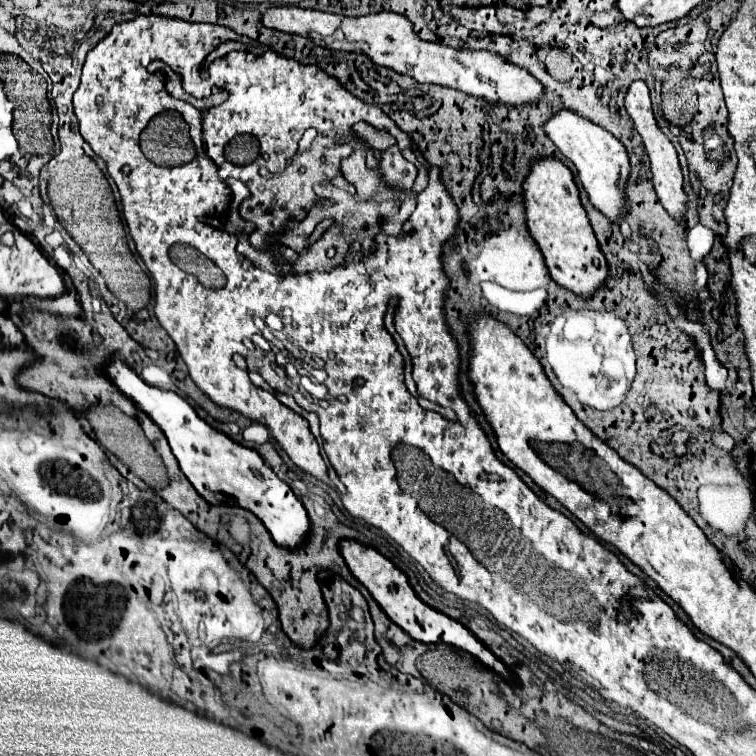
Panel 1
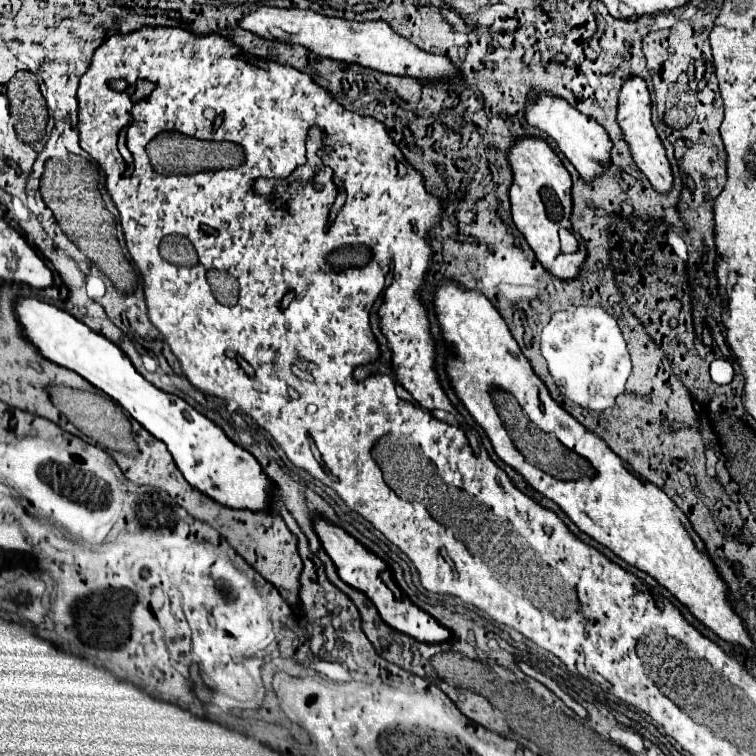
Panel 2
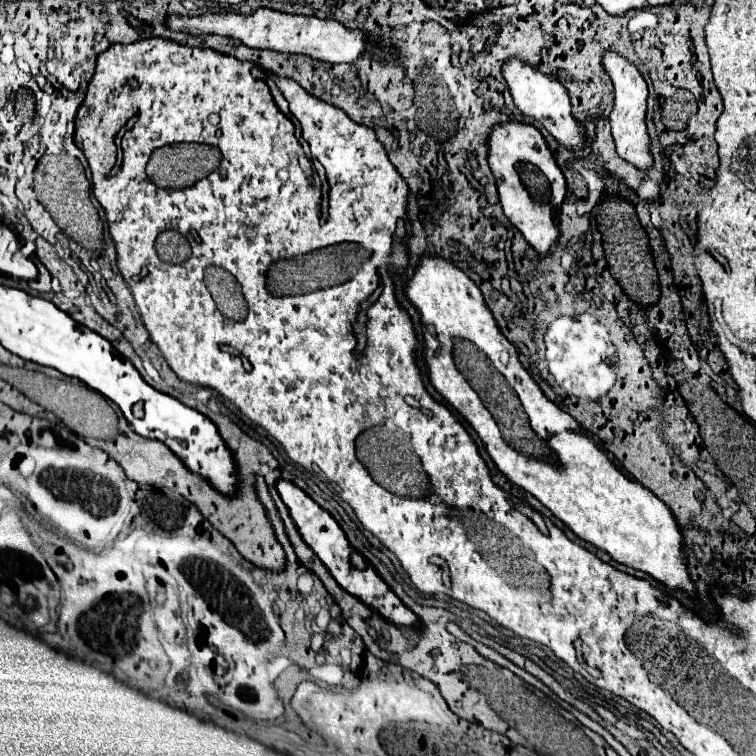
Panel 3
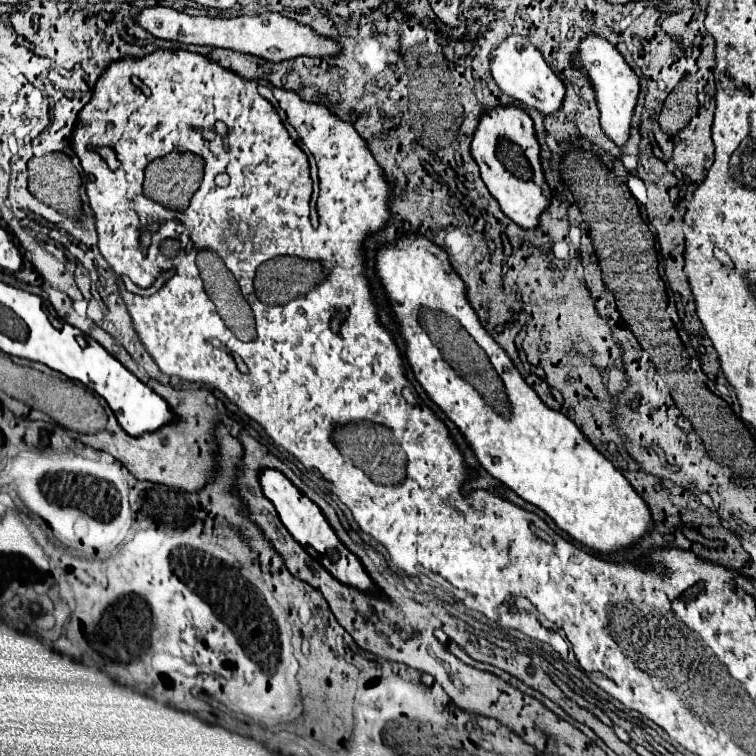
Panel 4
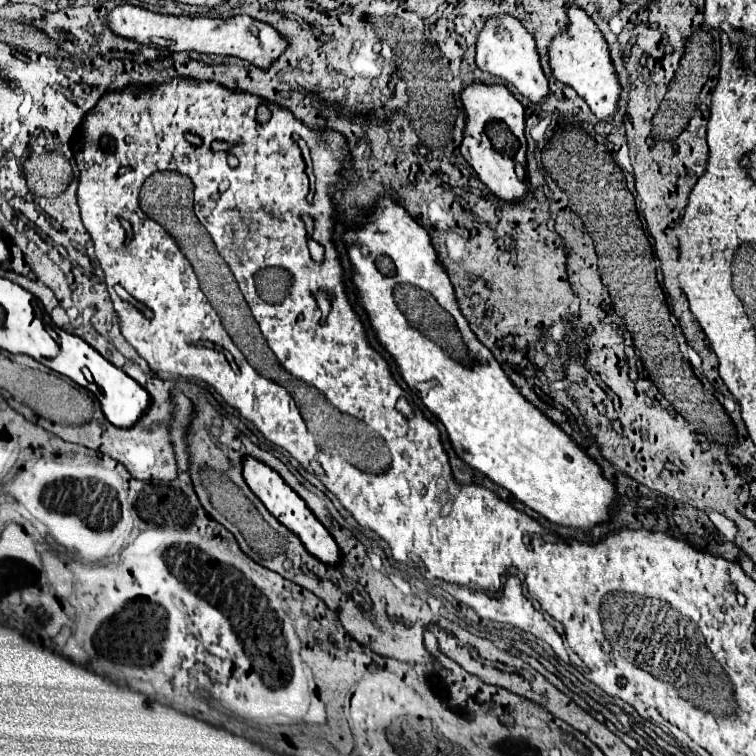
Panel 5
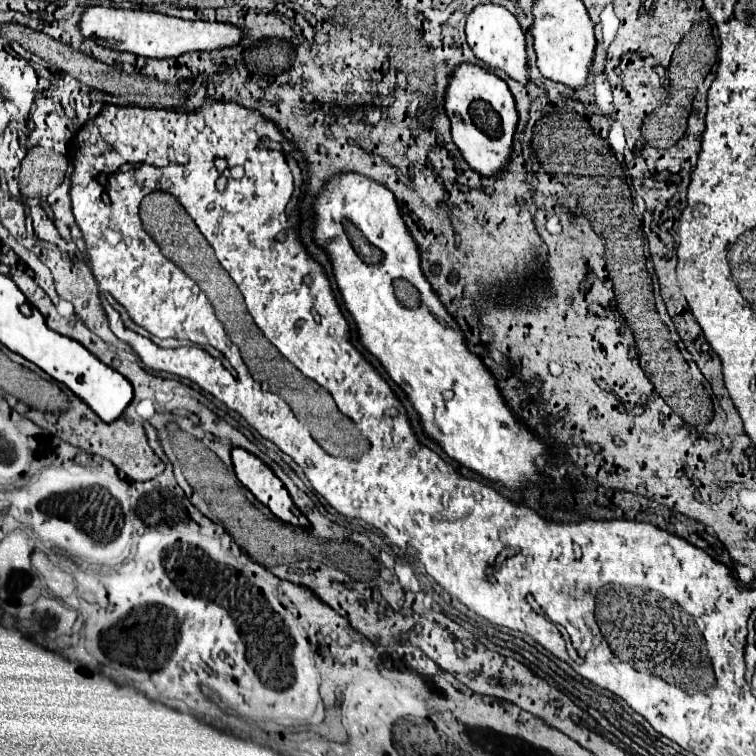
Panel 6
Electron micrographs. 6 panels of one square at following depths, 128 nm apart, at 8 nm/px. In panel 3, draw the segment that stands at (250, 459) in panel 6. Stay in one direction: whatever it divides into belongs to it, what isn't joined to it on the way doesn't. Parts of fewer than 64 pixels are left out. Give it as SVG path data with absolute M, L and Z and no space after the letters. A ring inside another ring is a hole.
M278 480L276 482L276 490L280 494L280 498L284 500L302 540L312 548L312 552L324 562L324 566L330 570L330 574L334 576L334 580L352 596L360 598L364 604L368 604L370 608L376 608L376 612L380 612L380 616L392 620L394 624L400 624L400 626L418 626L418 618L416 614L406 608L402 604L402 600L388 588L388 584L376 574L376 570L372 566L366 566L366 568L354 568L350 564L350 554L354 552L342 532L342 528L336 524L336 520L324 510L320 508L310 496L306 496L298 486L294 486L292 482L288 480Z

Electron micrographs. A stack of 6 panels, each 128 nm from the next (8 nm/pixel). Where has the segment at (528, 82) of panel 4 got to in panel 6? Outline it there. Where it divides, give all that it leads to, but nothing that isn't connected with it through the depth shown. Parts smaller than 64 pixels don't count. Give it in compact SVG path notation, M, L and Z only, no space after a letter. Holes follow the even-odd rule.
M482 4L472 8L472 12L466 16L466 38L478 60L486 62L492 70L504 70L510 78L518 80L520 84L528 84L524 32L514 14L510 14L506 8L498 4Z

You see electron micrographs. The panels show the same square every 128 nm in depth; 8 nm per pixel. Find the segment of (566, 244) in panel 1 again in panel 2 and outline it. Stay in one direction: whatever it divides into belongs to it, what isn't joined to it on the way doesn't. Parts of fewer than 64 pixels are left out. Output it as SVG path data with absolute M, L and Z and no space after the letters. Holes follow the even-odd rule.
M520 136L510 146L506 160L512 168L512 186L508 190L510 194L510 208L512 208L512 220L518 228L518 232L526 238L530 248L534 250L538 262L552 272L556 278L568 280L572 276L580 274L580 264L584 264L584 248L574 254L566 254L560 248L558 230L564 226L572 230L570 226L570 212L572 212L572 178L568 170L564 168L562 160L556 156L556 152L538 136Z

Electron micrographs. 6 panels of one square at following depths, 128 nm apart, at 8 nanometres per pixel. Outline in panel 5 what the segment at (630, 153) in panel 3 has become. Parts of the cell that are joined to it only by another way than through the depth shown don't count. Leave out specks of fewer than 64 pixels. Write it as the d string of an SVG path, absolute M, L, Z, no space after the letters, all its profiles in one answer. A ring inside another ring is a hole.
M576 4L568 8L568 28L552 38L548 44L548 64L552 70L552 76L574 88L578 96L582 96L592 112L604 120L616 112L616 102L620 96L620 84L616 78L616 70L612 66L610 54L608 54L608 44L598 30L598 26L590 20L590 16Z

